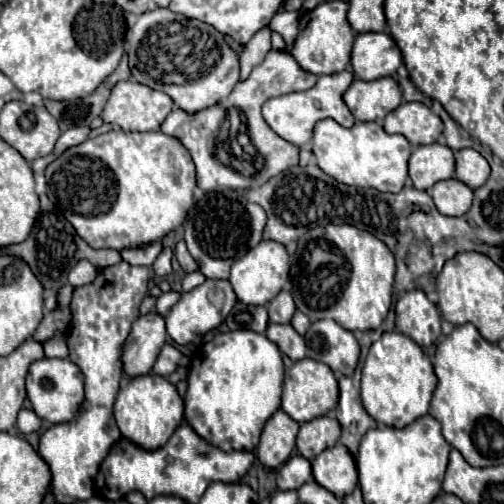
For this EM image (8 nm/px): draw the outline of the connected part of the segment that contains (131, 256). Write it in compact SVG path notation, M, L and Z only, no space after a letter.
M153 243L147 247L137 247L137 249L127 249L121 251L121 259L129 265L143 265L143 267L151 267L153 265L153 257L157 259L157 255L161 253L161 243Z

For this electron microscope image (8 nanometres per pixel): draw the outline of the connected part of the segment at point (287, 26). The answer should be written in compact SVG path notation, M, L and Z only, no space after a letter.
M281 11L281 13L275 13L271 23L269 23L269 29L283 35L283 39L287 41L287 45L293 43L295 35L297 35L297 19L299 19L299 13L297 11Z

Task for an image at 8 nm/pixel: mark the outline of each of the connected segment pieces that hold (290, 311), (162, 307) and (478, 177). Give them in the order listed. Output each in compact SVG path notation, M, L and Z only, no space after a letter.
M281 291L273 301L267 303L269 309L269 321L271 323L291 323L295 315L295 303L287 291Z
M169 291L169 293L163 293L159 299L157 299L157 305L155 305L155 313L159 315L167 315L167 311L177 303L181 295L175 293L175 291Z
M461 149L455 153L455 177L477 189L489 179L489 163L475 149Z

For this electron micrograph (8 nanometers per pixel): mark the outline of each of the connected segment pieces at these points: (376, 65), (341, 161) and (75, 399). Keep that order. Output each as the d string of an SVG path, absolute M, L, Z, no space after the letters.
M361 33L355 37L351 65L359 79L391 77L401 65L401 51L387 33Z
M323 119L315 125L313 153L317 165L333 179L339 179L339 183L399 193L407 179L407 159L411 155L411 145L403 135L387 135L379 121L357 121L351 129L345 129L333 119Z
M41 359L35 361L27 375L27 397L37 417L49 423L67 423L83 403L83 375L69 359Z

